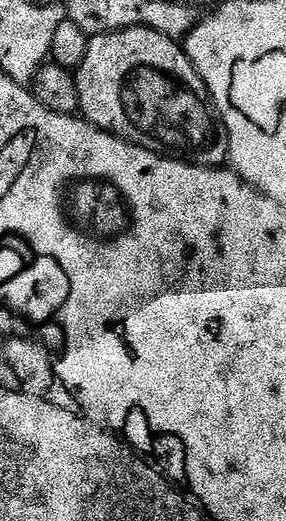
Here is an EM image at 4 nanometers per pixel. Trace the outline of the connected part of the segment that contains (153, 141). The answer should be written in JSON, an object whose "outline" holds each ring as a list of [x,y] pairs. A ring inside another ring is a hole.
{"outline":[[[146,26],[116,30],[90,37],[87,56],[76,71],[80,113],[86,122],[119,136],[139,148],[147,148],[166,158],[178,158],[192,166],[221,168],[229,162],[229,137],[221,115],[217,113],[205,82],[197,74],[184,49],[174,39]]]}

